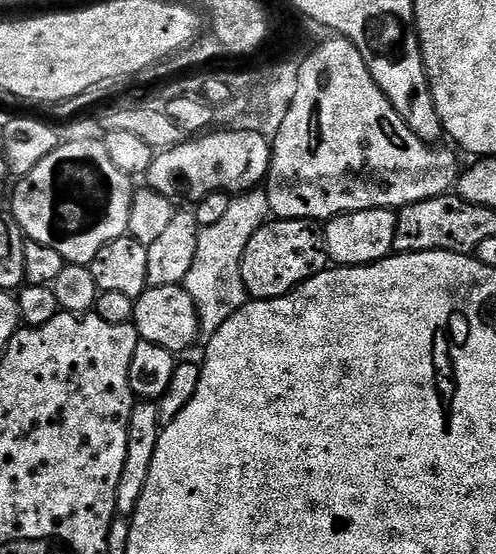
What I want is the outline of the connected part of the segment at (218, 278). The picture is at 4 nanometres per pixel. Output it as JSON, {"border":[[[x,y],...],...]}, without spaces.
{"border":[[[258,186],[250,191],[234,195],[227,206],[227,214],[223,219],[207,226],[199,234],[199,246],[195,250],[195,262],[191,262],[191,270],[185,279],[184,288],[191,294],[191,302],[195,302],[195,310],[199,318],[201,336],[213,336],[247,302],[245,283],[243,282],[243,254],[247,250],[247,242],[270,219],[269,193]]]}

